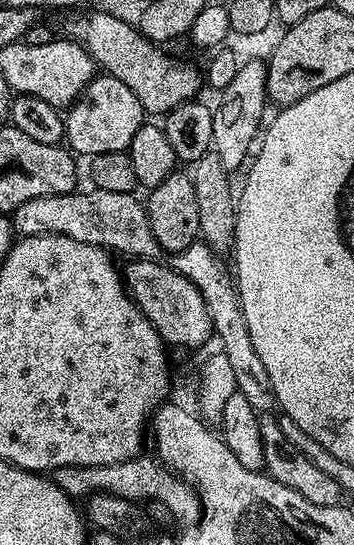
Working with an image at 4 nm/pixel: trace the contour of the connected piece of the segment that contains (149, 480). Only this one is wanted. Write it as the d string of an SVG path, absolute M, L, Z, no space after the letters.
M137 457L127 459L114 465L98 465L97 467L59 467L50 472L52 483L62 489L62 493L73 497L97 495L100 491L110 493L114 497L122 497L133 501L157 499L180 523L192 525L200 518L200 497L184 482L183 479L165 469L155 458Z

